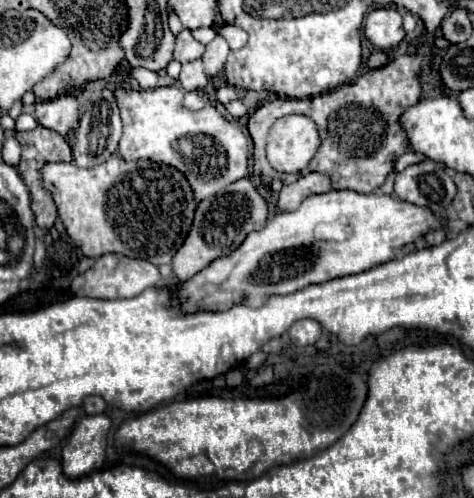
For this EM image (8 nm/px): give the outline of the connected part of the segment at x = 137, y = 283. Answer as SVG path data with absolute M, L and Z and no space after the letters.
M104 254L94 262L94 266L88 272L72 278L70 290L76 296L114 300L114 298L134 298L136 294L142 294L148 286L156 286L160 282L162 282L162 276L154 264L144 260L134 260L122 254Z

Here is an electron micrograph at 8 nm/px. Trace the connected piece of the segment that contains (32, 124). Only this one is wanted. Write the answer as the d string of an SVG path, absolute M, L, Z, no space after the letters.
M22 112L18 118L16 118L16 130L34 130L38 126L36 118L32 114L26 114Z

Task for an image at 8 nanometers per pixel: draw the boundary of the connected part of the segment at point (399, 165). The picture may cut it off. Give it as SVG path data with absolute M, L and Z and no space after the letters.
M408 150L396 161L394 169L395 171L400 172L406 168L406 166L417 164L420 160L420 156L418 156L414 151Z

